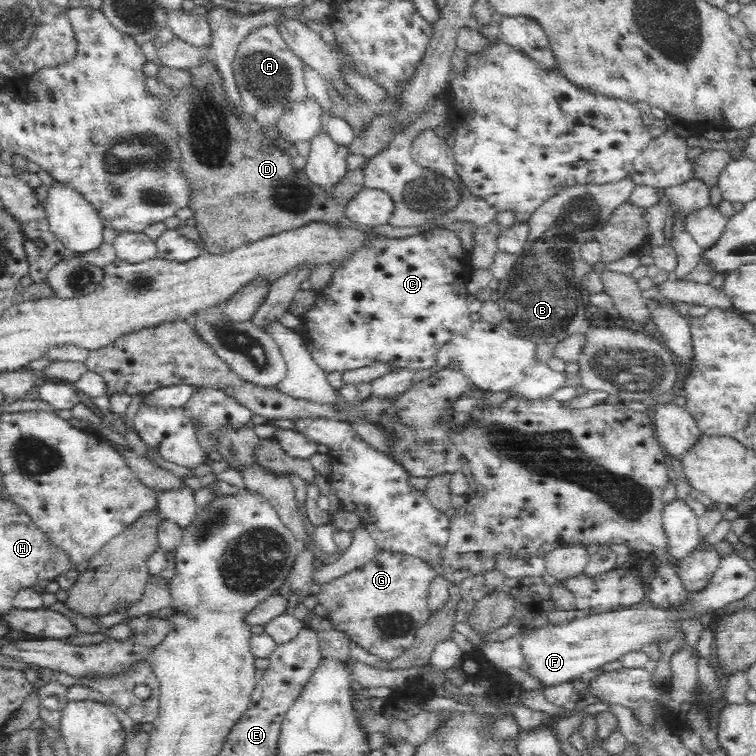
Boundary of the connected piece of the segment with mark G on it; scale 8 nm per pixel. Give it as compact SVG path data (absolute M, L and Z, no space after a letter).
M379 550L376 556L359 568L348 572L345 576L332 580L320 588L317 595L318 603L322 605L333 628L344 632L350 641L355 642L364 650L378 656L386 662L396 658L410 647L415 640L418 630L426 626L431 618L427 604L427 597L432 583L437 578L439 570L427 564L421 559L406 555L404 553Z

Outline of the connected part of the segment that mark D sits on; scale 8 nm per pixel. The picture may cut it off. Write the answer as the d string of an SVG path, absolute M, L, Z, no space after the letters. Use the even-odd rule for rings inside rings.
M200 56L198 64L184 69L192 76L192 84L182 90L174 89L174 96L170 98L159 98L156 120L170 124L180 136L178 148L182 160L178 174L186 179L186 188L190 191L188 207L196 219L195 228L205 252L228 252L240 244L288 231L288 228L300 228L284 226L290 222L290 214L302 214L302 226L336 224L345 217L350 199L365 187L362 169L347 171L332 188L314 184L304 168L294 168L294 160L286 150L280 150L276 142L266 138L266 128L246 113L244 107L230 103L230 94L222 85L224 79L214 59Z

